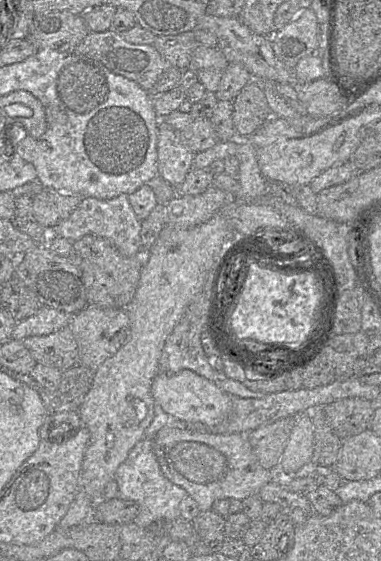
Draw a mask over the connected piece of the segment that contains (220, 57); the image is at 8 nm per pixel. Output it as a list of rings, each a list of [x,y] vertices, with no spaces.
[[[197,45],[192,53],[188,69],[197,74],[198,81],[204,85],[208,92],[215,93],[229,64],[218,46]]]

